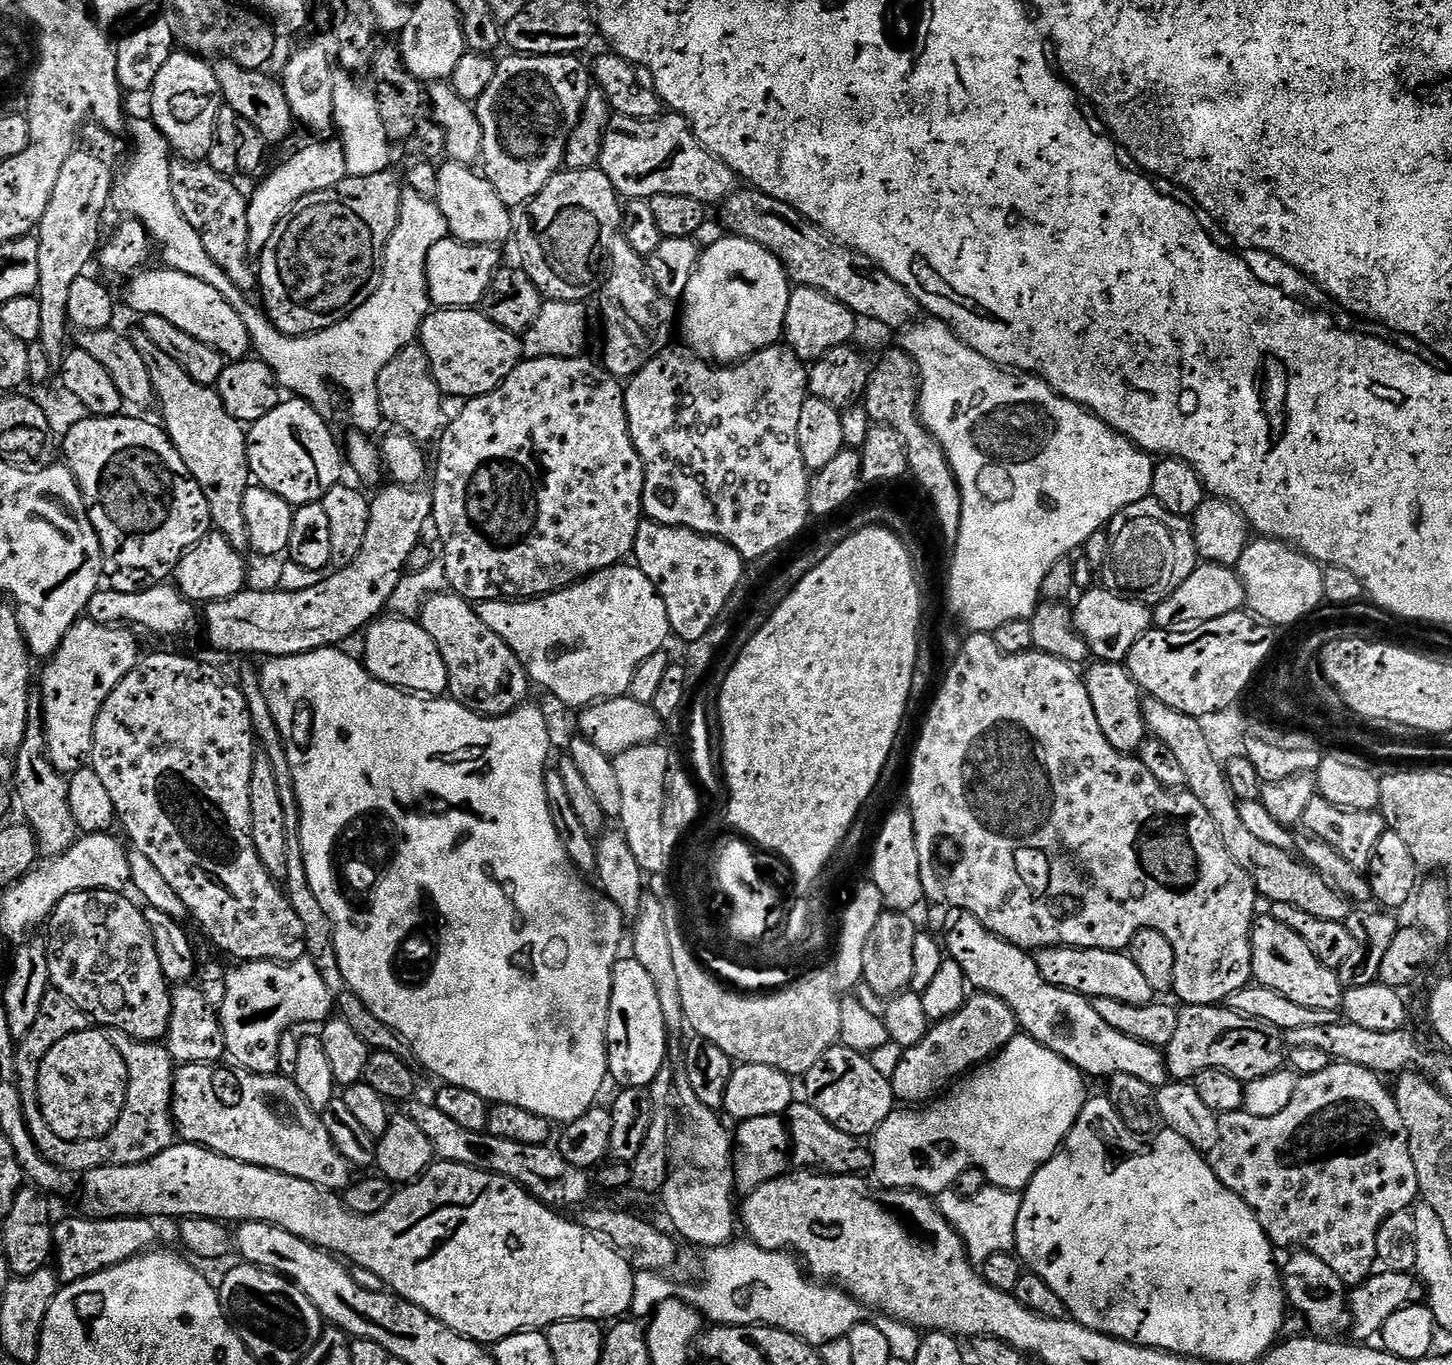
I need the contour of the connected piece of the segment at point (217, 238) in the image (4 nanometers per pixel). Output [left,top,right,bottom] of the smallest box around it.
[170,159,258,290]

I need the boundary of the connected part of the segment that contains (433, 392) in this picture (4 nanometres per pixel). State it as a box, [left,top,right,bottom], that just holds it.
[378,342,446,442]

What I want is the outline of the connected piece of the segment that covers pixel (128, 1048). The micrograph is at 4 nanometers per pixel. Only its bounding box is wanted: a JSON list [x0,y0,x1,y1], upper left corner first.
[16,987,178,1174]

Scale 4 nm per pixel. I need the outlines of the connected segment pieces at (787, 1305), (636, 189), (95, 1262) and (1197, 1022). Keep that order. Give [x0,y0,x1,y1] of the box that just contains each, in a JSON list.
[[682,1239,865,1346],[598,114,738,206],[52,1214,178,1285],[1164,1004,1286,1082]]

